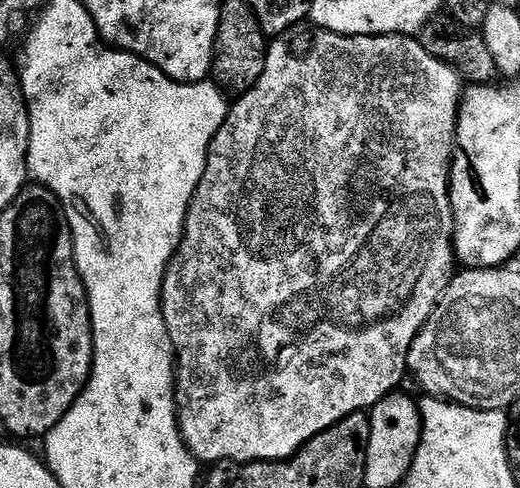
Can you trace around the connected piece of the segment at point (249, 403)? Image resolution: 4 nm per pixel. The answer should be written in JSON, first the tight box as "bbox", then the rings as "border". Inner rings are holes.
{"bbox":[162,28,464,463],"border":[[[315,28],[312,33],[302,33],[299,37],[282,35],[279,41],[271,40],[266,51],[266,66],[264,75],[256,84],[241,94],[231,104],[230,113],[214,136],[210,145],[210,153],[206,156],[206,170],[200,179],[198,189],[190,200],[190,209],[186,213],[186,229],[182,233],[182,242],[166,268],[164,283],[162,284],[162,314],[164,323],[168,327],[168,335],[174,344],[176,358],[176,396],[178,398],[178,430],[182,432],[182,442],[186,444],[192,456],[199,462],[210,463],[245,463],[248,461],[286,461],[293,457],[298,450],[303,449],[320,431],[328,431],[340,419],[353,413],[369,411],[379,405],[384,398],[399,388],[403,370],[406,369],[406,356],[416,339],[416,335],[424,327],[424,323],[438,306],[442,293],[450,285],[456,272],[456,254],[454,251],[454,216],[450,206],[450,164],[456,156],[456,127],[458,126],[458,109],[462,105],[464,92],[464,78],[454,66],[428,55],[424,47],[413,36],[398,36],[397,34],[380,34],[376,37],[378,49],[369,36],[342,37],[332,34],[328,30]]]}

